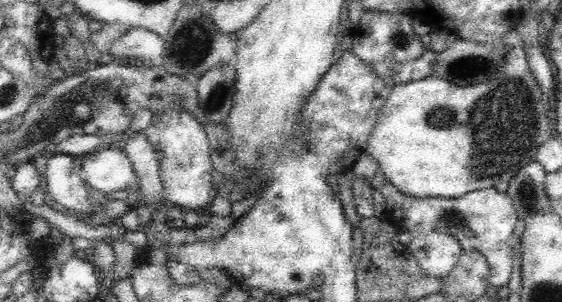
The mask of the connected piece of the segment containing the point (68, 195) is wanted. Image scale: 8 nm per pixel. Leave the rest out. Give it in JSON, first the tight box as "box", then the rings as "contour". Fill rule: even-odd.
{"box":[43,153,94,215],"contour":[[[56,153],[54,157],[48,157],[43,177],[46,177],[50,197],[67,212],[92,215],[90,205],[94,200],[80,178],[80,168],[70,155]]]}

